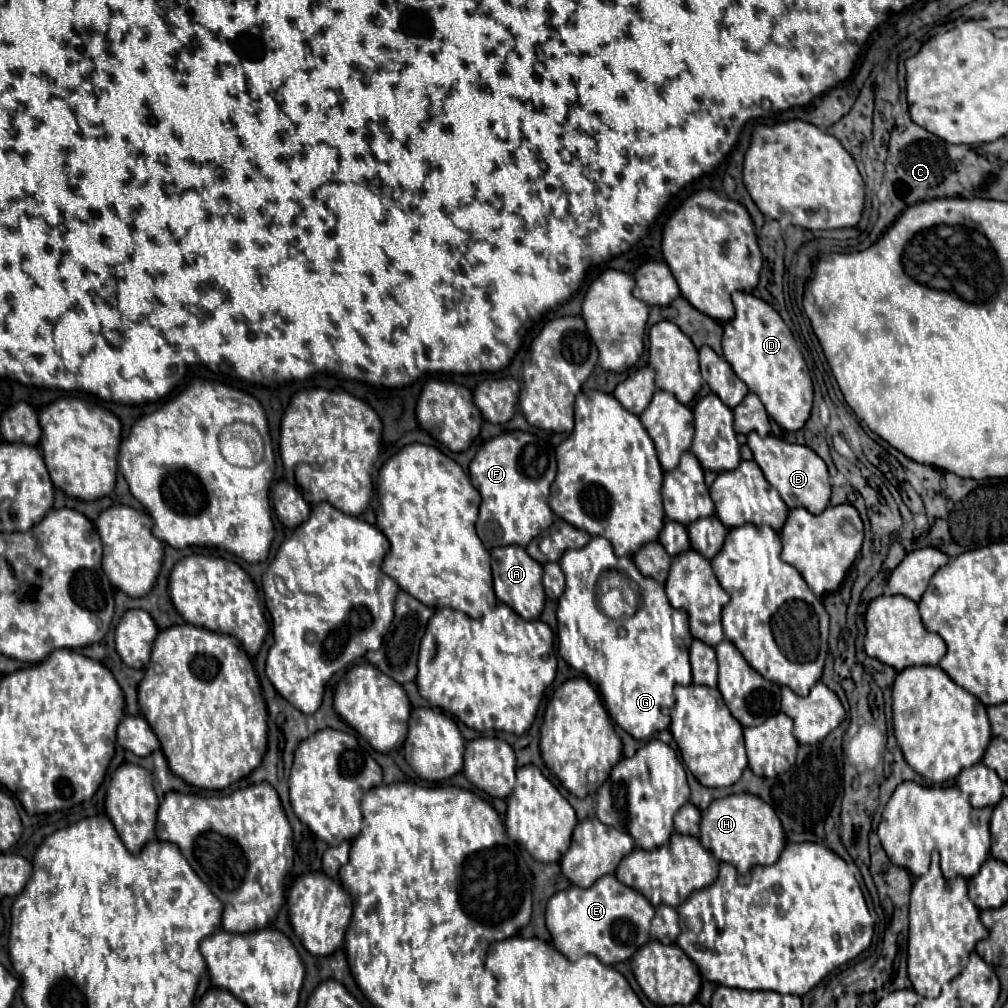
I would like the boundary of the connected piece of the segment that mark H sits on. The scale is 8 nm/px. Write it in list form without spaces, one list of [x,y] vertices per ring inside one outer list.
[[[731,794],[715,800],[701,820],[699,840],[719,862],[733,864],[741,874],[755,866],[773,864],[785,848],[785,834],[775,810],[753,794]]]

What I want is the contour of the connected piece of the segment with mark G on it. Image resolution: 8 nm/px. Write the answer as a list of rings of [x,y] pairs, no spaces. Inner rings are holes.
[[[593,536],[591,542],[579,550],[567,550],[559,564],[561,564],[561,570],[567,580],[567,588],[565,588],[563,596],[559,598],[559,608],[557,608],[557,620],[559,620],[557,636],[559,636],[561,658],[575,670],[583,672],[597,686],[611,718],[633,738],[645,740],[651,734],[669,728],[669,720],[671,720],[669,712],[673,706],[673,688],[677,684],[681,684],[681,686],[691,684],[689,646],[691,646],[693,638],[687,630],[687,614],[683,610],[675,610],[669,604],[663,586],[659,582],[655,582],[653,578],[643,576],[631,558],[615,556],[611,542],[607,542],[607,538],[603,538],[603,536]],[[603,570],[621,570],[639,584],[643,600],[631,618],[611,620],[601,612],[597,598],[595,598],[595,582]]]

